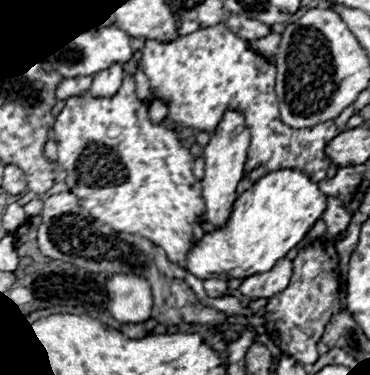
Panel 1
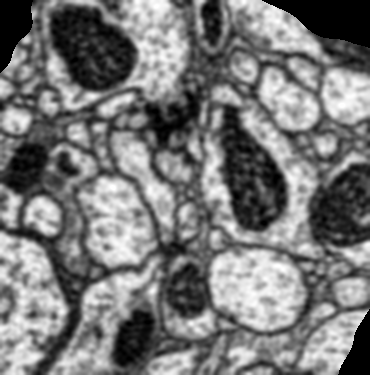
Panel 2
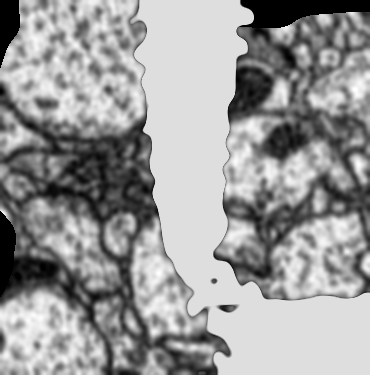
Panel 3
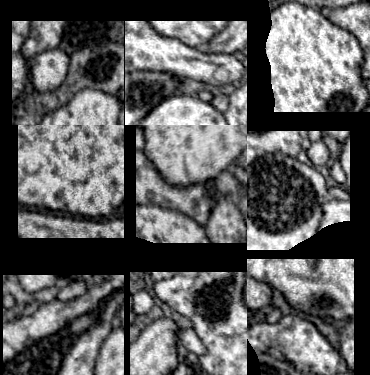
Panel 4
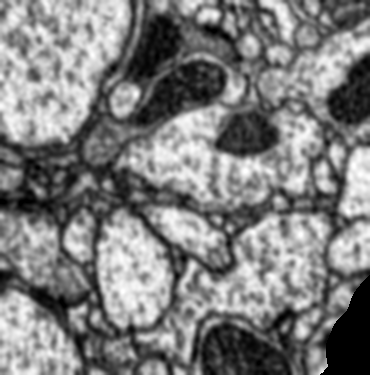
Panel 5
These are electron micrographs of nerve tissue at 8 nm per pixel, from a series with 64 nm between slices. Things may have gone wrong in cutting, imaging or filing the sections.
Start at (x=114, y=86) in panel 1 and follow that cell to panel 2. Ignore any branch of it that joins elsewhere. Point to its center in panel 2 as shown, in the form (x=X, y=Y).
(x=109, y=108)

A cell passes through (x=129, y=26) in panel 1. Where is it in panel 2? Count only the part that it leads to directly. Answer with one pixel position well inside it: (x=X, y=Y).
(x=293, y=107)

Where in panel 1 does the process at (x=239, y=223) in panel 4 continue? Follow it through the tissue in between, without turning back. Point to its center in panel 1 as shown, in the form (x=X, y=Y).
(x=354, y=146)

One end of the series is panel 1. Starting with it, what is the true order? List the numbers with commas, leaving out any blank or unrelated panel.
1, 5, 3, 4, 2

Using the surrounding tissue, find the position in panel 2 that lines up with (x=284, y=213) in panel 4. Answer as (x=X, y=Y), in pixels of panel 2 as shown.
(x=366, y=209)

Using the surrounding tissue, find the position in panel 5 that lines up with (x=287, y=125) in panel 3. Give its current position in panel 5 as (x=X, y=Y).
(x=241, y=121)

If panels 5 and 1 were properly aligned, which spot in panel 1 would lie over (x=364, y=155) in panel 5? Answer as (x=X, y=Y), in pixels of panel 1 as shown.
(x=68, y=57)

